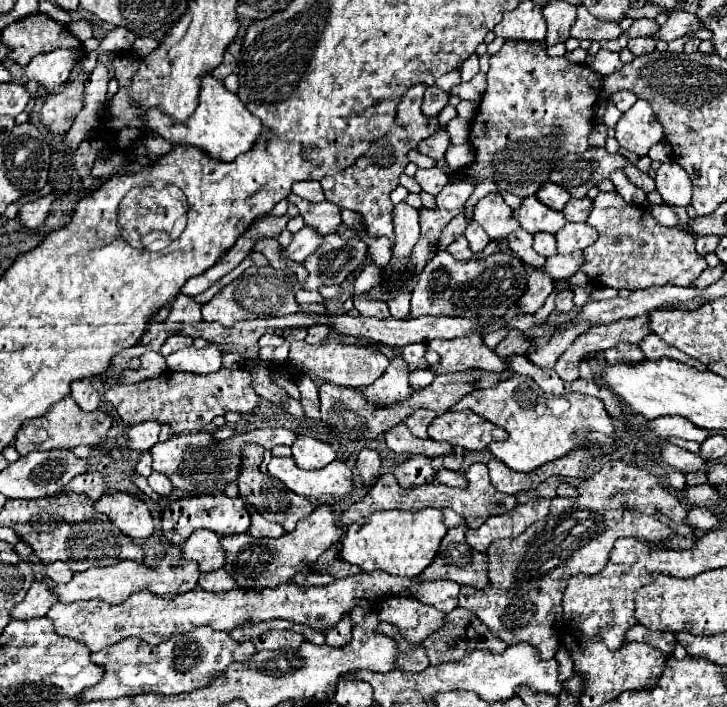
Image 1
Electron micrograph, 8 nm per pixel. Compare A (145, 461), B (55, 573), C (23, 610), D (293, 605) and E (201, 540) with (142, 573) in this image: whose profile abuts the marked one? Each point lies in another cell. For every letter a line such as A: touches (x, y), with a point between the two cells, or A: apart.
A: apart
B: touches (66, 582)
C: touches (55, 595)
D: touches (128, 595)
E: touches (190, 559)

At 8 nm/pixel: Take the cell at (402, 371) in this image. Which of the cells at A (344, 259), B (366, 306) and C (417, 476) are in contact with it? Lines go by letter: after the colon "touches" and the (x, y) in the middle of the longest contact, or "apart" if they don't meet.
A: apart
B: apart
C: apart

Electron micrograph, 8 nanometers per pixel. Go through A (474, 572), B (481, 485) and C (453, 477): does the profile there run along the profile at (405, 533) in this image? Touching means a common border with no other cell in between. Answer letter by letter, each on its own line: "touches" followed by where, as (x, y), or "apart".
A: touches (435, 554)
B: touches (394, 509)
C: apart

